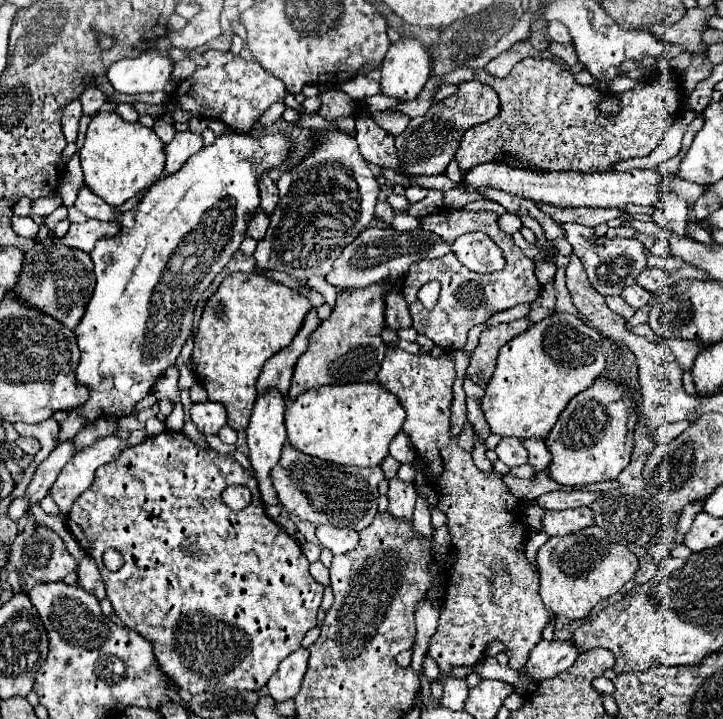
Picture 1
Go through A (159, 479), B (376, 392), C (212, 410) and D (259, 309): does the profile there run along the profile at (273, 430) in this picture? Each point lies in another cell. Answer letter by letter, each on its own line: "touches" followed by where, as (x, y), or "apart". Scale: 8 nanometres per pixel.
A: touches (259, 491)
B: touches (284, 422)
C: apart
D: touches (251, 413)

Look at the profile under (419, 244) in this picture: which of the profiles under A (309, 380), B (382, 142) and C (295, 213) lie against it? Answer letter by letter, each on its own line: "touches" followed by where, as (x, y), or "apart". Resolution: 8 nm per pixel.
A: touches (367, 286)
B: apart
C: touches (343, 250)

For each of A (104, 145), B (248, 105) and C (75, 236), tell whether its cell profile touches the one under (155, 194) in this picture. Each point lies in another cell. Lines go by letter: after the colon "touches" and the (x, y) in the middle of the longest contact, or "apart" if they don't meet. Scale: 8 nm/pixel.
A: touches (100, 198)
B: touches (239, 131)
C: touches (105, 237)

